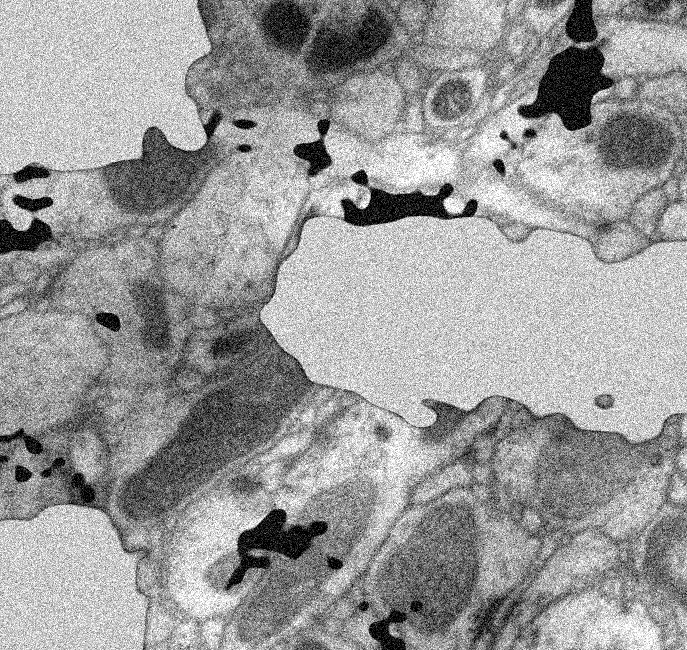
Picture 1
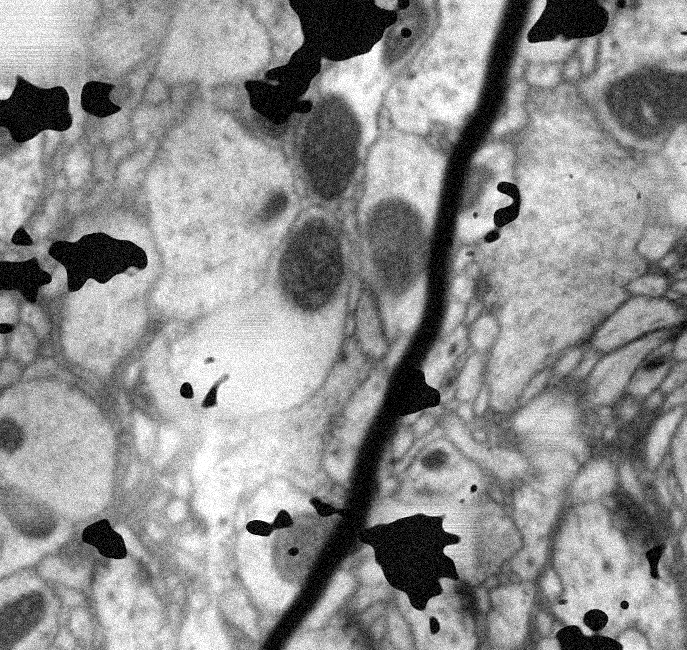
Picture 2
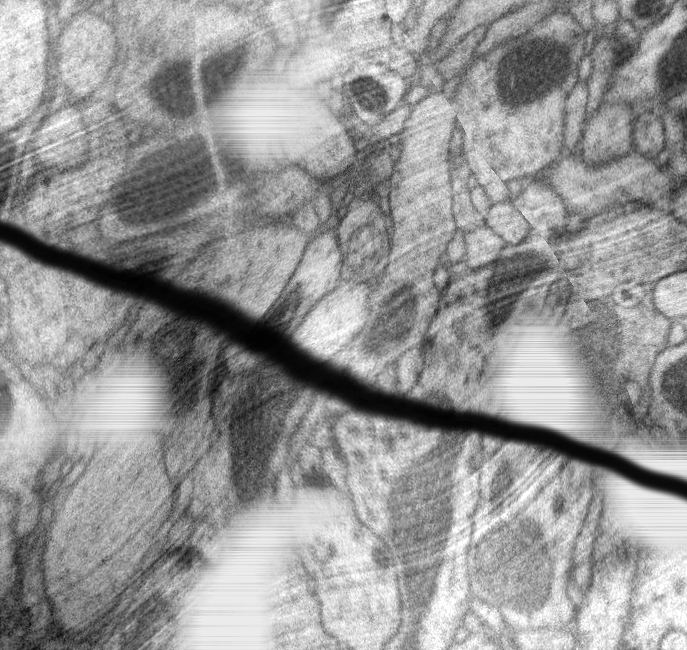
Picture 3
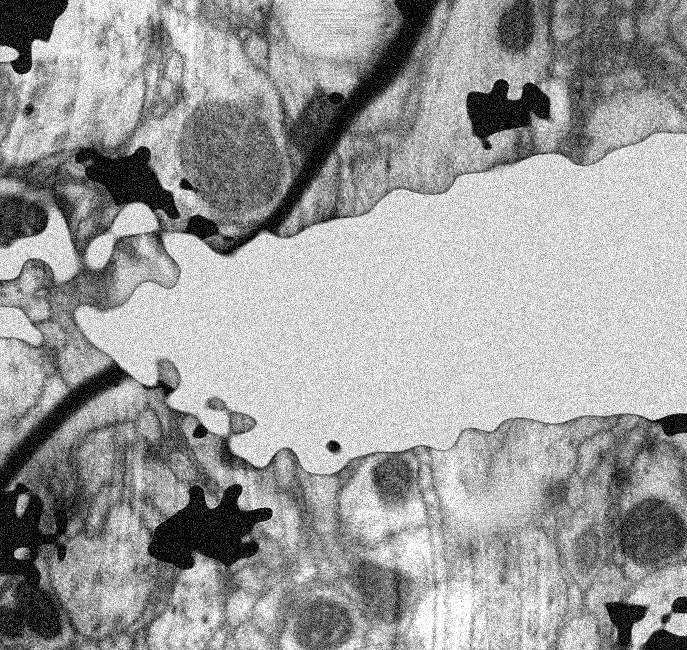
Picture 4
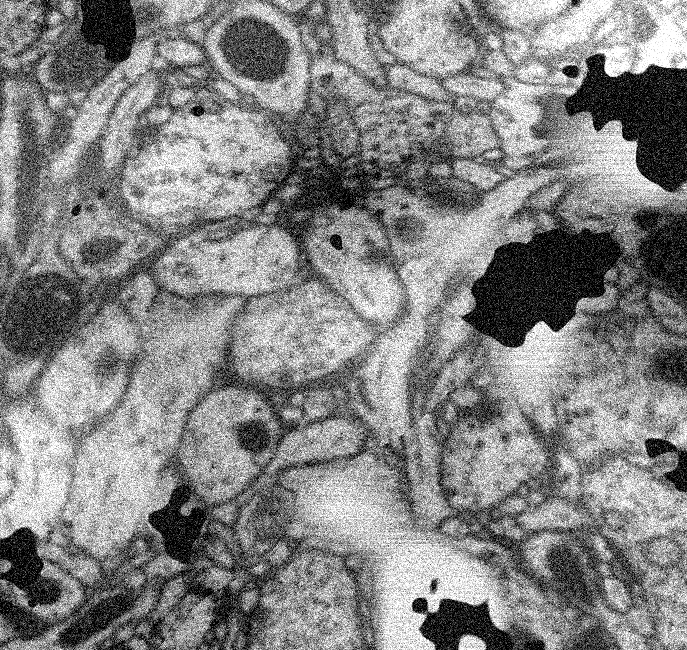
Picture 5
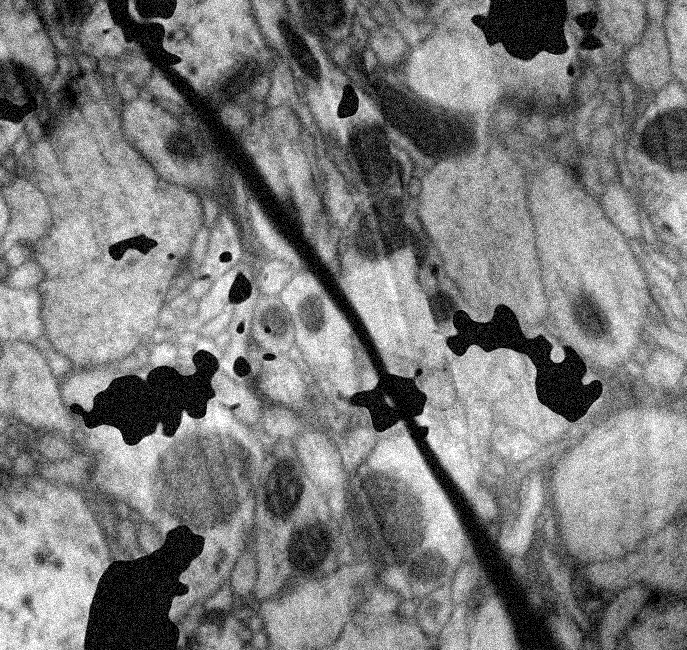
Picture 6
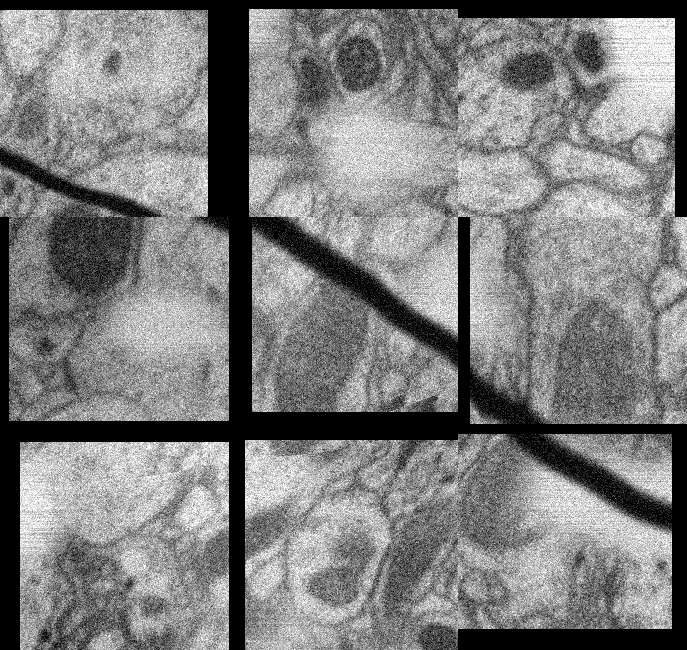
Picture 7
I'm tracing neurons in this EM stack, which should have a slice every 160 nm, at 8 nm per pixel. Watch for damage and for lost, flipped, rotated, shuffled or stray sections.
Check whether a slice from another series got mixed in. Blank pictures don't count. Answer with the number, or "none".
5

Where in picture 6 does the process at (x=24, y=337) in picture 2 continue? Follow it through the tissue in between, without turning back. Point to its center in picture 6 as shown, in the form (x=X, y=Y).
(x=664, y=370)

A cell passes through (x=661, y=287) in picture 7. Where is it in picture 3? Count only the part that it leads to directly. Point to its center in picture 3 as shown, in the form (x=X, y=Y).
(x=678, y=292)

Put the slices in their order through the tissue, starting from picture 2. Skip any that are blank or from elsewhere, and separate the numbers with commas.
2, 6, 4, 7, 1, 3

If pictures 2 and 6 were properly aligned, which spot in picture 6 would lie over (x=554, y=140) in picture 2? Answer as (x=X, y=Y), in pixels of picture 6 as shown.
(x=121, y=122)

